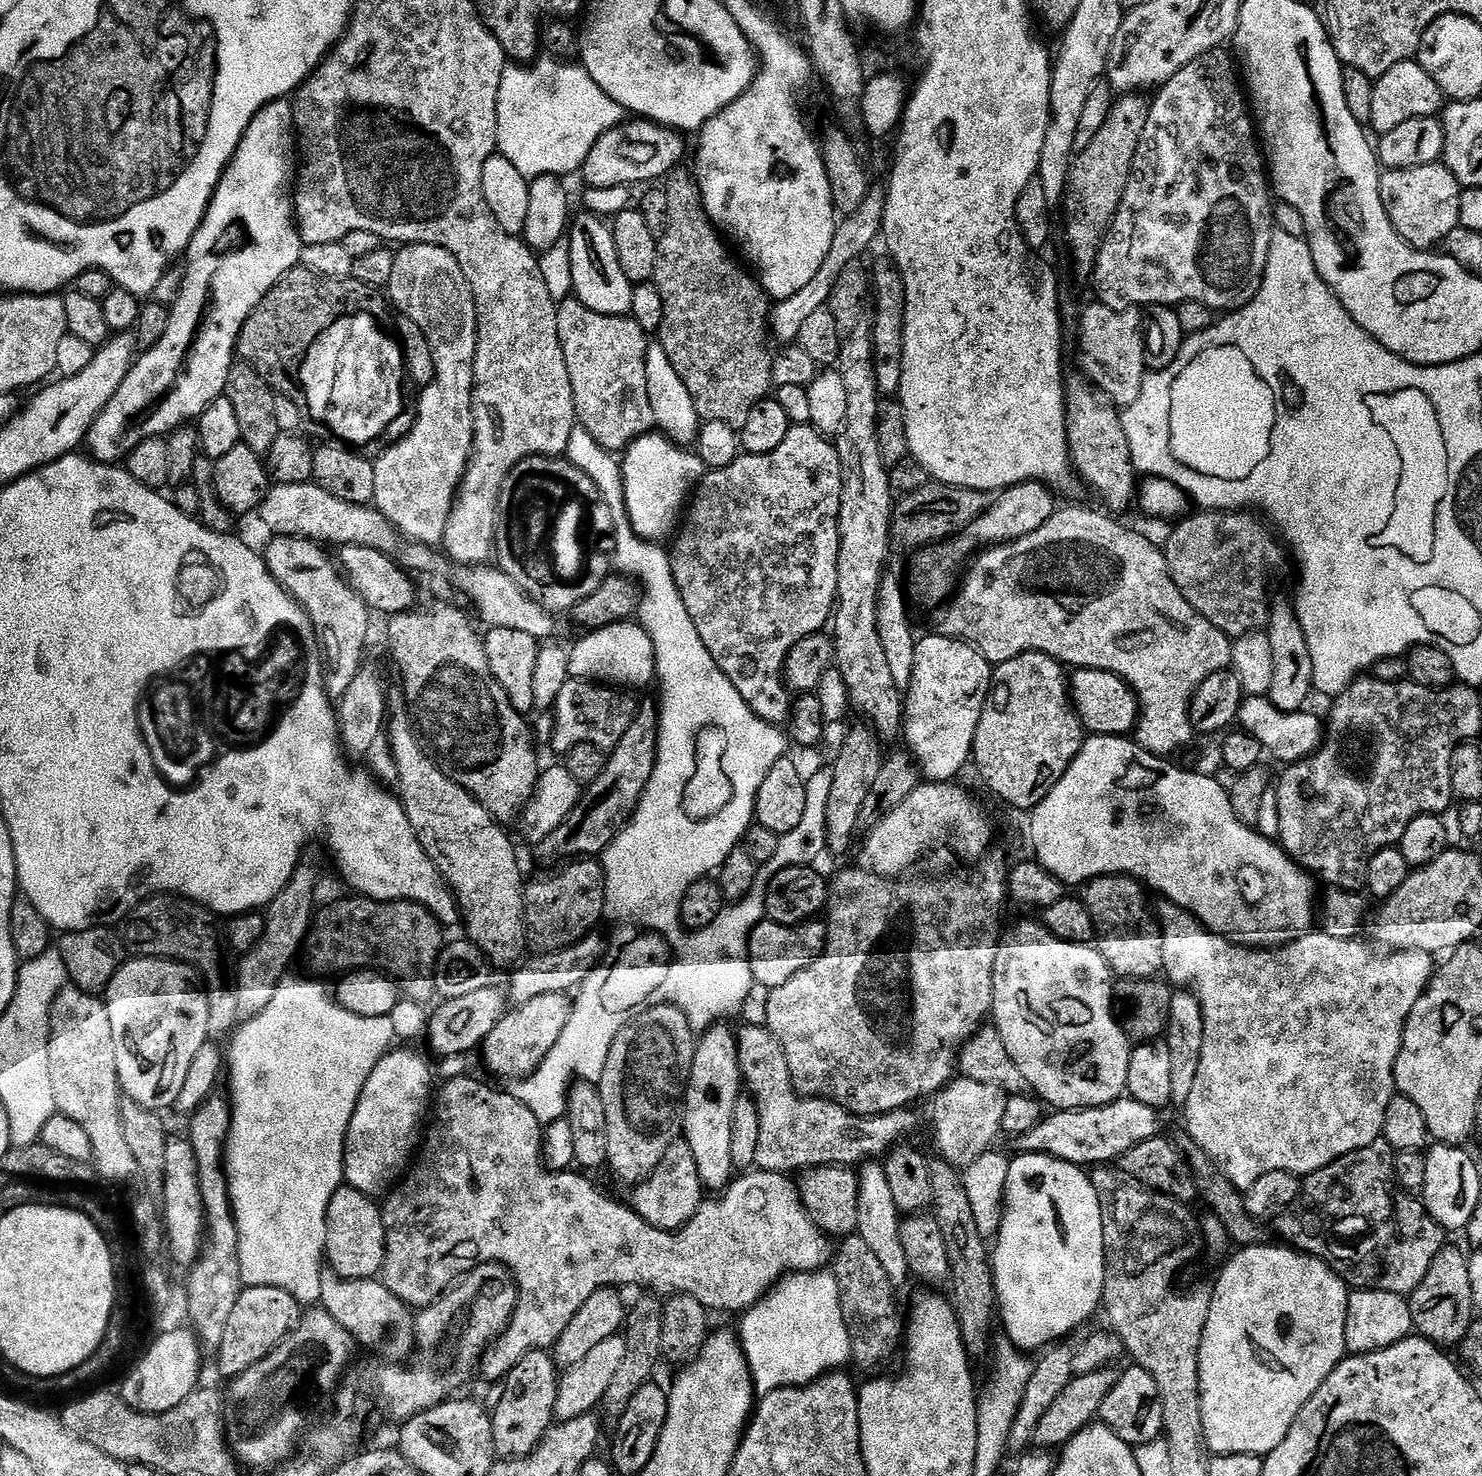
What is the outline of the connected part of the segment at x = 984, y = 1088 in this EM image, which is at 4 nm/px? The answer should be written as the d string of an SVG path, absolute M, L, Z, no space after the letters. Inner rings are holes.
M953 1079L935 1101L936 1108L940 1111L940 1117L936 1120L936 1140L944 1147L943 1159L953 1168L965 1170L976 1159L982 1158L995 1145L992 1143L1002 1136L1003 1119L1009 1097L1009 1093L986 1082Z

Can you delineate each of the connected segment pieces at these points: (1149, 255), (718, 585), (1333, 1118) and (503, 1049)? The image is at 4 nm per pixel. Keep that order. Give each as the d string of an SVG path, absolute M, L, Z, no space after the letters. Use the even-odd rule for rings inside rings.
M1228 50L1207 52L1194 58L1194 62L1190 62L1185 68L1178 70L1174 78L1167 80L1155 93L1156 101L1154 99L1151 101L1148 109L1148 125L1140 143L1140 153L1136 156L1132 167L1128 189L1120 203L1116 221L1112 223L1112 230L1100 247L1100 256L1096 260L1094 269L1094 281L1096 280L1096 288L1100 291L1098 300L1107 308L1132 310L1140 306L1136 304L1179 306L1186 302L1198 302L1213 310L1221 308L1221 313L1227 314L1233 310L1245 308L1260 292L1274 231L1274 196L1270 191L1269 177L1266 175L1265 157L1257 141L1248 140L1254 136L1254 120L1250 115L1250 104L1246 99L1245 89L1242 87L1242 76L1238 71L1237 61L1231 51L1228 51L1229 53L1224 51Z
M810 423L797 424L788 431L786 442L782 442L778 450L761 456L741 454L730 466L711 469L691 497L686 519L675 537L676 545L670 548L674 582L682 594L682 602L686 602L686 610L690 610L690 618L694 618L694 626L698 626L698 634L706 650L710 650L714 662L722 670L722 674L730 678L730 682L736 687L738 694L742 694L750 710L768 724L784 726L789 723L794 712L794 696L784 682L784 663L794 646L802 642L802 638L813 636L825 627L823 624L827 620L829 623L836 607L840 557L840 499L843 493L844 467L840 465L840 454L835 443Z
M1171 902L1161 903L1161 908L1158 908L1158 915L1161 920L1161 927L1164 930L1164 971L1165 977L1169 976L1174 983L1180 984L1181 989L1191 990L1195 993L1197 999L1204 1007L1204 1020L1205 1020L1205 1034L1207 1041L1204 1044L1204 1050L1201 1054L1200 1068L1197 1070L1197 1081L1194 1082L1193 1093L1186 1105L1186 1112L1188 1112L1188 1132L1187 1135L1195 1140L1213 1160L1222 1169L1229 1182L1235 1188L1247 1190L1255 1186L1263 1175L1270 1174L1272 1171L1286 1171L1292 1172L1296 1177L1307 1178L1312 1173L1322 1170L1326 1166L1330 1166L1336 1160L1341 1160L1346 1154L1362 1150L1366 1146L1376 1143L1384 1135L1384 1123L1386 1122L1386 1110L1390 1106L1390 1102L1396 1095L1396 1059L1400 1057L1400 1049L1404 1047L1404 1027L1408 1021L1408 1016L1414 1010L1414 1006L1418 1002L1418 998L1422 998L1422 994L1428 988L1428 983L1432 981L1434 975L1434 964L1432 968L1432 960L1434 960L1433 953L1430 952L1393 952L1389 951L1385 954L1383 951L1371 952L1363 943L1363 939L1357 938L1355 940L1343 940L1342 938L1332 938L1322 930L1309 930L1296 940L1293 944L1285 946L1281 952L1264 952L1268 950L1257 950L1252 946L1245 946L1233 942L1227 936L1217 936L1215 932L1208 931L1195 916L1189 914L1185 908L1179 908L1176 904Z
M565 993L542 994L541 997L534 998L533 1001L525 1004L516 1004L496 1026L496 1029L484 1040L482 1045L482 1060L492 1072L497 1072L500 1076L508 1076L509 1081L522 1080L524 1077L532 1075L539 1069L544 1059L551 1054L554 1046L572 1022L574 1011L573 1001L568 1001L569 997Z

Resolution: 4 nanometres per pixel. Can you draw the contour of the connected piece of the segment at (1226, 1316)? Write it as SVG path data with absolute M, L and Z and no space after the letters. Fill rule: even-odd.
M1248 1246L1240 1250L1225 1266L1220 1281L1214 1284L1212 1306L1200 1343L1200 1409L1204 1439L1216 1454L1241 1451L1238 1441L1224 1440L1224 1420L1236 1428L1243 1416L1256 1415L1260 1437L1256 1440L1254 1433L1242 1433L1242 1452L1245 1456L1267 1457L1287 1438L1301 1410L1346 1356L1344 1335L1350 1288L1341 1273L1321 1257L1307 1255L1291 1246L1268 1247ZM1283 1368L1288 1372L1308 1372L1308 1380L1288 1380L1287 1374L1280 1372Z

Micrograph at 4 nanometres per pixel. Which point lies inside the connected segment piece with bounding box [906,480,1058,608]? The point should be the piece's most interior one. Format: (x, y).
(936, 573)

